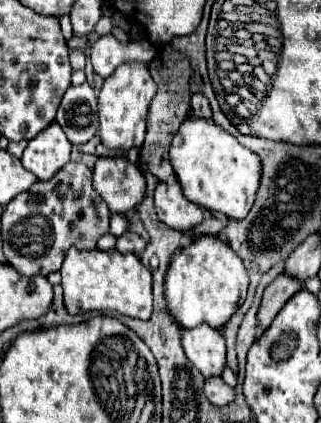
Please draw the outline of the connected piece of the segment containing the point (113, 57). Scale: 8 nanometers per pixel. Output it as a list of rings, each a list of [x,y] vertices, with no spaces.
[[[114,35],[100,37],[90,49],[90,61],[100,77],[110,77],[110,73],[122,63],[150,63],[156,57],[156,47],[148,40],[120,43]]]

